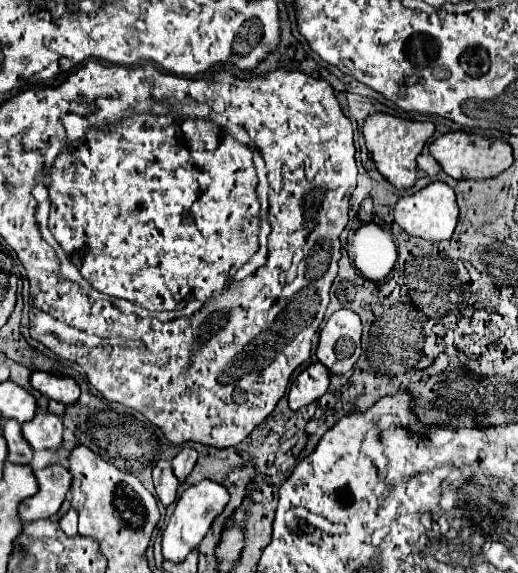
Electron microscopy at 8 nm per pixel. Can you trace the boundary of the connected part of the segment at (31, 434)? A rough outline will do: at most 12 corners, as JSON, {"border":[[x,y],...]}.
{"border":[[38,411],[22,425],[34,451],[62,447],[60,417]]}

